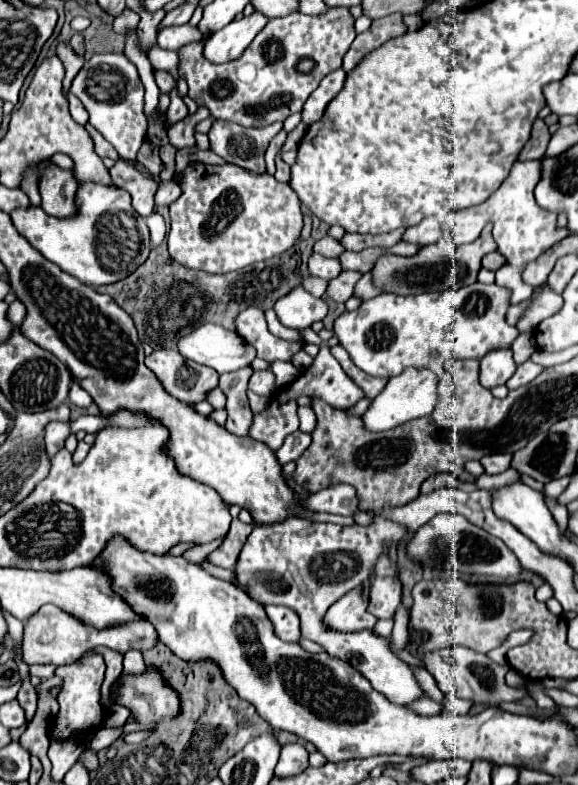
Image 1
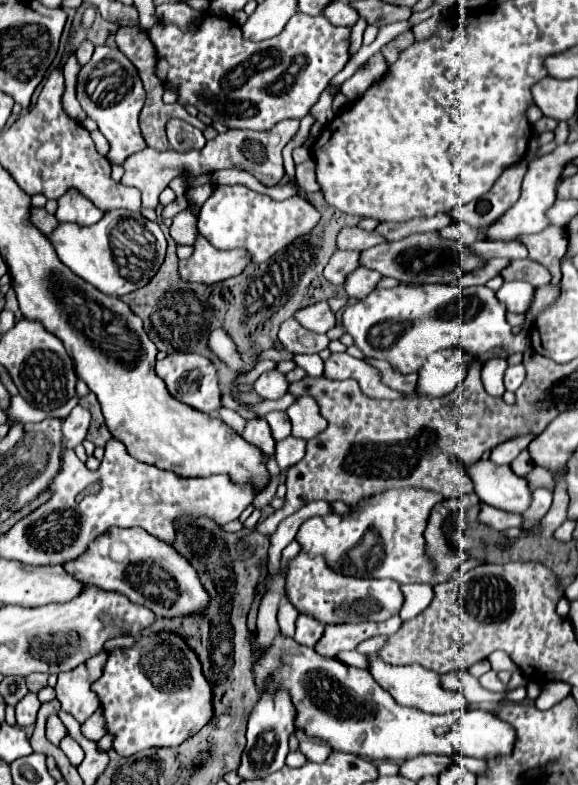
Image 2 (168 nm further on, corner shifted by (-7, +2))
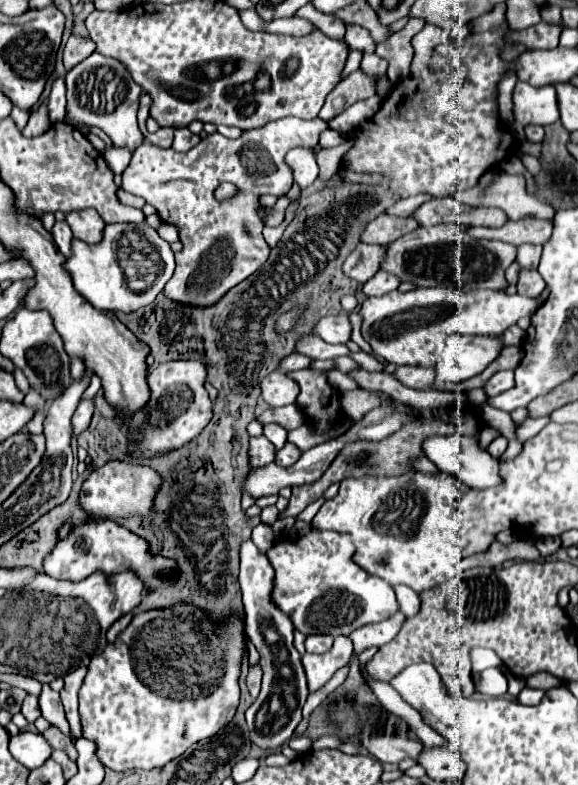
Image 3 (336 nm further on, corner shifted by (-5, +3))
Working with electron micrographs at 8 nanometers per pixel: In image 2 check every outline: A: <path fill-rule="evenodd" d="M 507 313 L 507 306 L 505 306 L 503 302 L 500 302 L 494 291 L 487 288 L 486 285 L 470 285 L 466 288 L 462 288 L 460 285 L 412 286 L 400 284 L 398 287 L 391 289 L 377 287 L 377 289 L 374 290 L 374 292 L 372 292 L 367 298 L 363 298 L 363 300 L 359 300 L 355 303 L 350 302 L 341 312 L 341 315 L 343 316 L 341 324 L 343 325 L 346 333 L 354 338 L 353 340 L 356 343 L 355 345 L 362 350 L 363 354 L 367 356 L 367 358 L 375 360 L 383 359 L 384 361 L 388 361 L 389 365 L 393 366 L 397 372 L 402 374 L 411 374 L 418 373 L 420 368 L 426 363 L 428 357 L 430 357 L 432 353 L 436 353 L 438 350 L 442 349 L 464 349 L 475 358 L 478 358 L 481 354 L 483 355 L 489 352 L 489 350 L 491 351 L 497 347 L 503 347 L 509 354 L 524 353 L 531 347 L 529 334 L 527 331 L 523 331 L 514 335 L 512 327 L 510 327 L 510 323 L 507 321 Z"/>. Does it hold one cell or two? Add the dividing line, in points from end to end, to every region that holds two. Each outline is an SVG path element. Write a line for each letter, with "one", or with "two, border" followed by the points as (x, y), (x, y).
A: one

